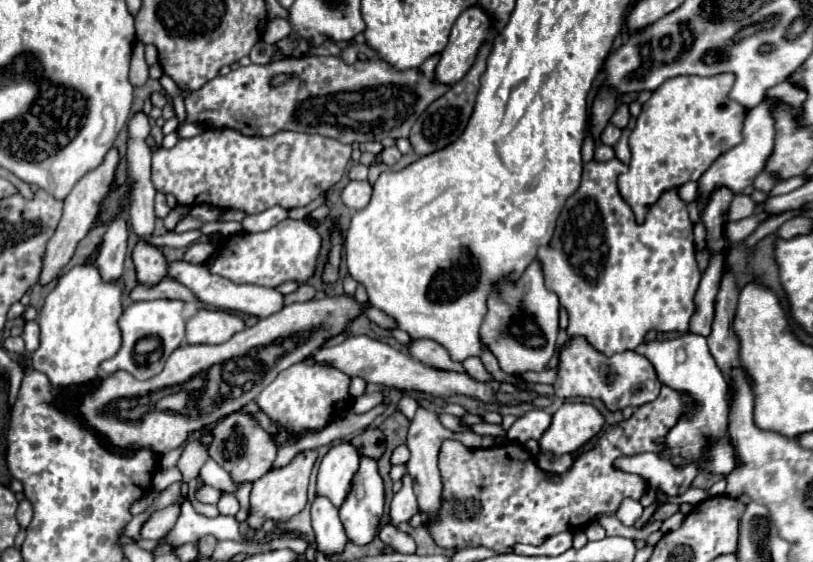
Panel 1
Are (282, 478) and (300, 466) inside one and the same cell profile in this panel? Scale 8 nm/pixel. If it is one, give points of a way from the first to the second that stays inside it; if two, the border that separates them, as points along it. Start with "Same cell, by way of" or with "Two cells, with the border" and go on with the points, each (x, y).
Same cell, by way of (290, 473)

